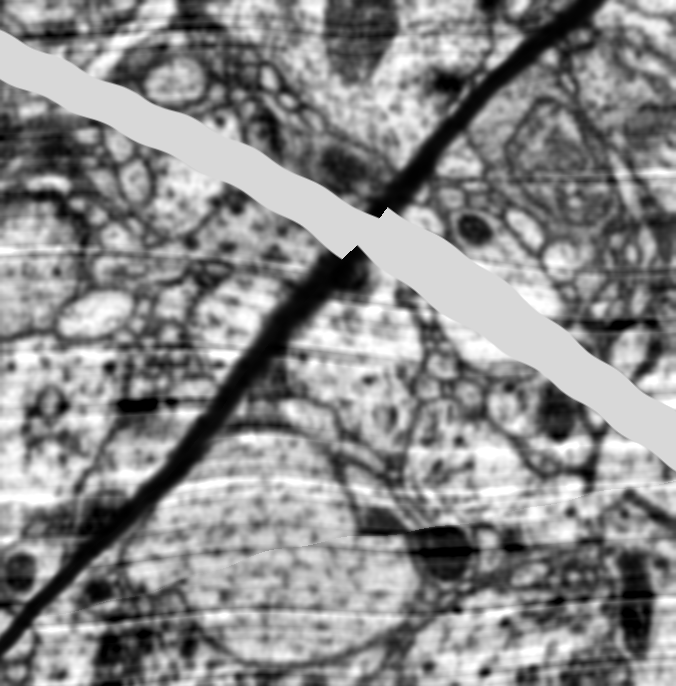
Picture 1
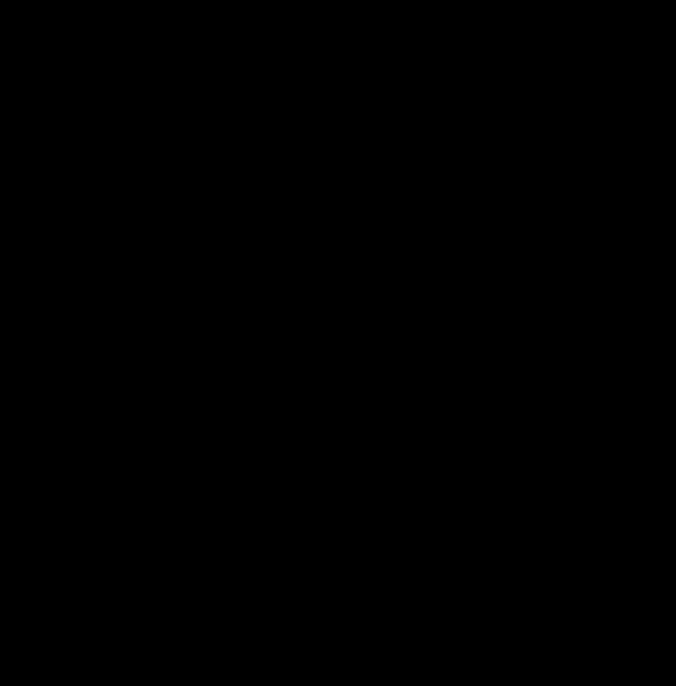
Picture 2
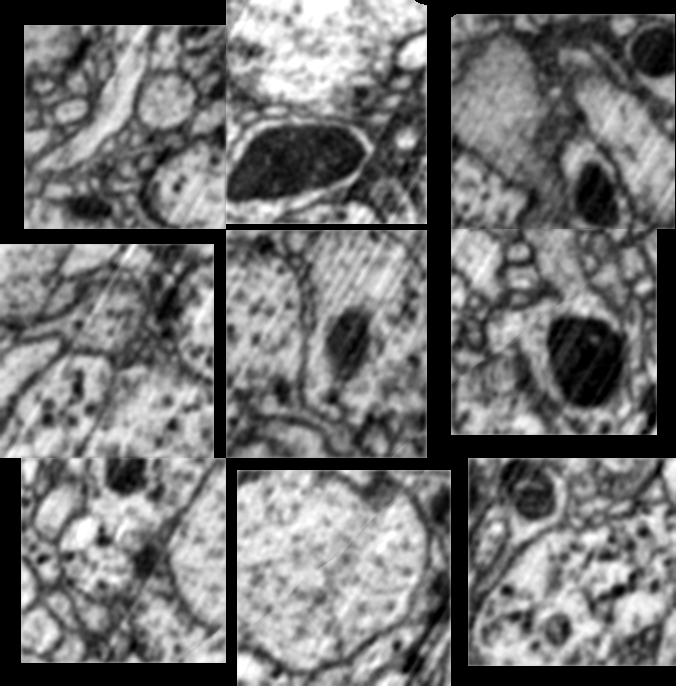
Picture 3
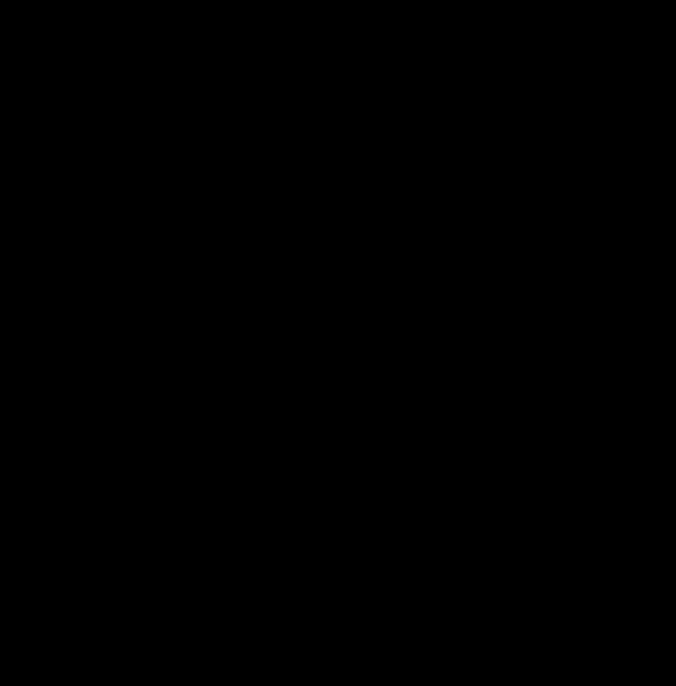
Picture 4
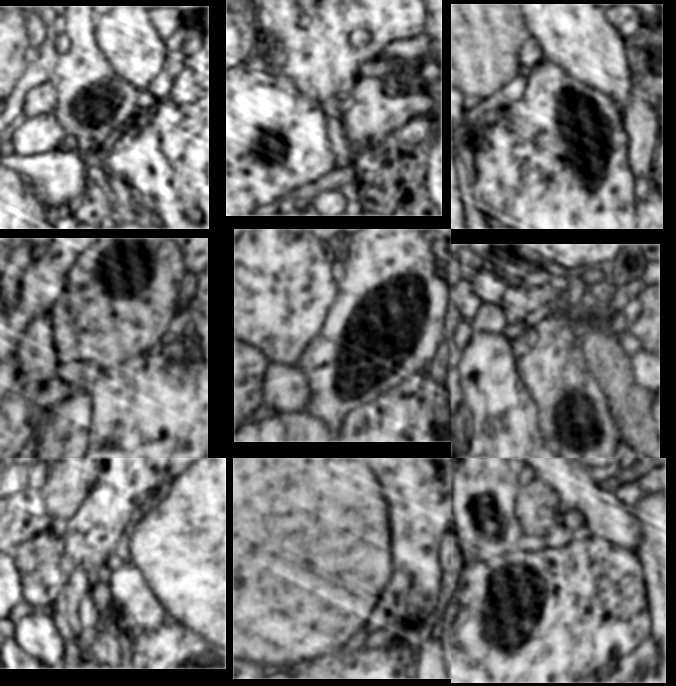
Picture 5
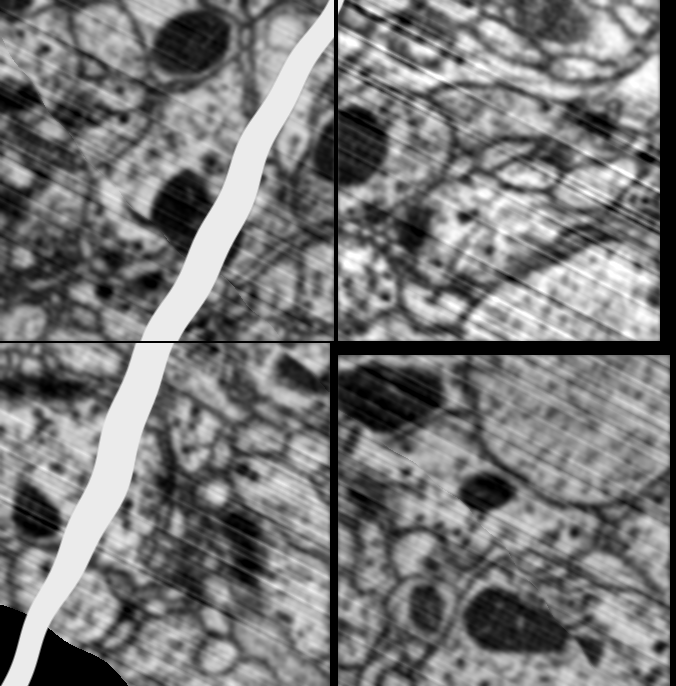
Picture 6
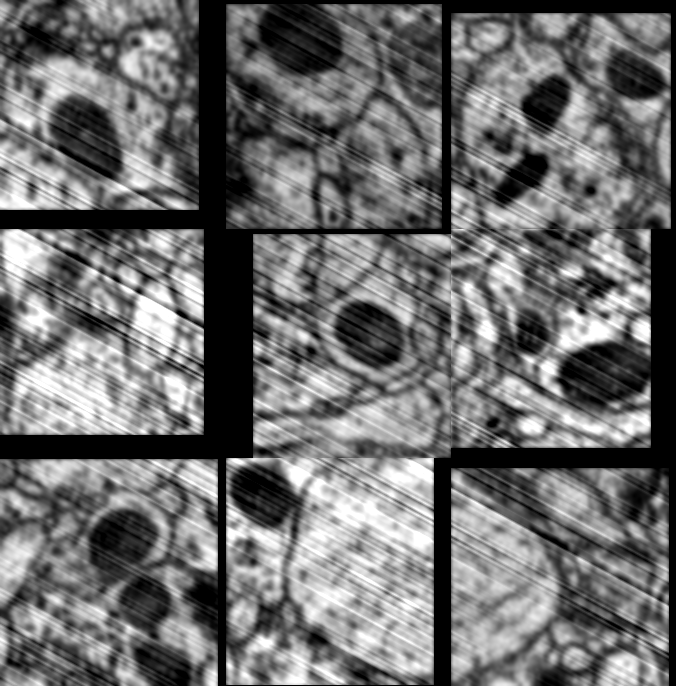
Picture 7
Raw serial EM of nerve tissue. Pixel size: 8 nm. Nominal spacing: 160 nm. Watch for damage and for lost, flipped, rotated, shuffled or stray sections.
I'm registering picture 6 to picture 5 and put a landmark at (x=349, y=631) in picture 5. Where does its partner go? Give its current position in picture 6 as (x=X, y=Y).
(x=633, y=494)

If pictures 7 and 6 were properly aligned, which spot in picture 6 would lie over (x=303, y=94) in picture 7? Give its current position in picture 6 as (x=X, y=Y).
(x=400, y=164)

